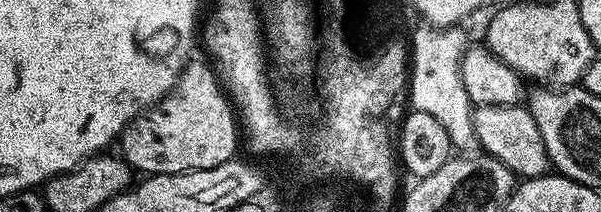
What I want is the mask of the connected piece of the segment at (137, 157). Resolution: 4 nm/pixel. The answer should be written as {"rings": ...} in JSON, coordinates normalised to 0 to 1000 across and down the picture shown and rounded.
{"rings":[[[314,288],[300,344],[300,373],[290,396],[283,439],[263,486],[263,509],[248,509],[226,571],[208,604],[196,656],[198,741],[205,745],[221,807],[235,825],[288,821],[290,811],[316,811],[363,792],[363,774],[376,774],[394,741],[393,665],[401,665],[403,632],[396,608],[396,538],[361,335],[339,292]]]}

